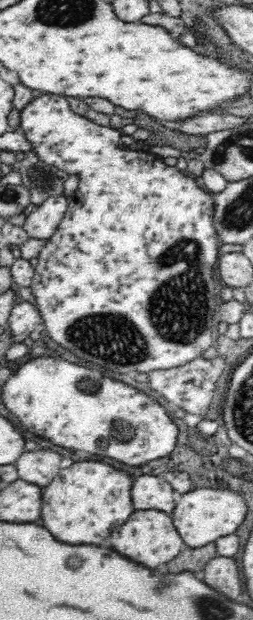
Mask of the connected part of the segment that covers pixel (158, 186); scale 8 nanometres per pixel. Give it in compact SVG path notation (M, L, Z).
M42 94L27 103L26 107L20 110L20 127L39 160L68 172L70 175L78 176L78 187L73 196L68 197L69 204L58 229L49 238L38 255L37 266L34 269L35 276L30 285L35 296L35 305L41 313L41 319L43 319L42 329L47 331L49 338L63 348L71 350L75 356L79 356L87 362L99 364L105 369L109 368L113 372L119 372L119 374L125 374L125 372L133 370L135 374L145 376L150 371L177 368L186 365L197 357L201 357L203 352L209 346L212 346L215 341L216 318L221 302L221 298L215 290L218 280L213 279L213 266L215 266L220 255L221 241L213 226L215 203L213 203L213 197L211 197L209 190L201 187L196 179L185 175L185 172L178 165L168 166L163 159L149 151L133 151L122 146L119 141L121 131L112 129L110 126L95 124L91 119L75 113L66 97L61 95Z

